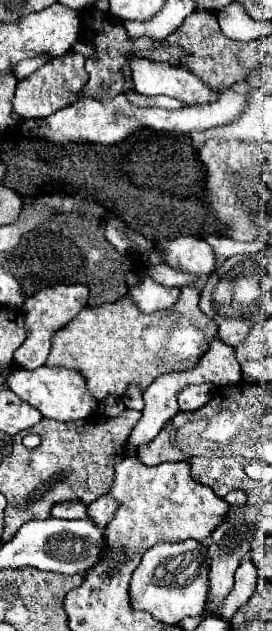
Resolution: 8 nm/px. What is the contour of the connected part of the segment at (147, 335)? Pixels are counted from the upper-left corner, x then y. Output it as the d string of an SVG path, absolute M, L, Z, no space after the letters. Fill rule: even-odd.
M195 284L181 286L179 300L171 308L165 308L165 310L159 310L153 314L143 314L129 296L123 296L121 300L117 300L113 304L87 306L79 312L79 316L75 320L71 320L65 328L61 328L53 336L51 354L45 362L45 366L51 366L51 368L61 366L61 368L77 370L85 378L85 386L87 386L89 394L97 402L105 402L107 396L123 398L125 390L131 384L145 390L161 374L191 370L199 364L201 356L207 352L209 342L213 338L217 338L217 324L207 314L201 312L199 296L201 296L201 292L195 288Z

